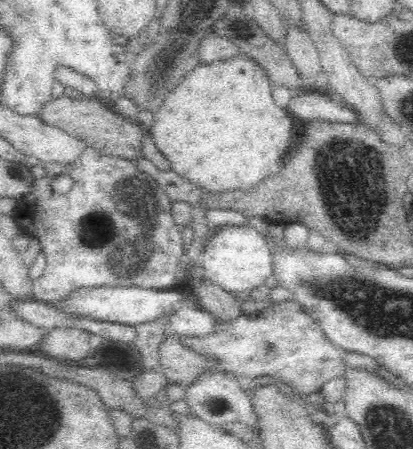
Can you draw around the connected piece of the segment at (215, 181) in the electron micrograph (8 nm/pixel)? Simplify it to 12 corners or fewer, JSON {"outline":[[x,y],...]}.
{"outline":[[243,54],[199,64],[150,126],[203,191],[277,174],[293,114]]}

